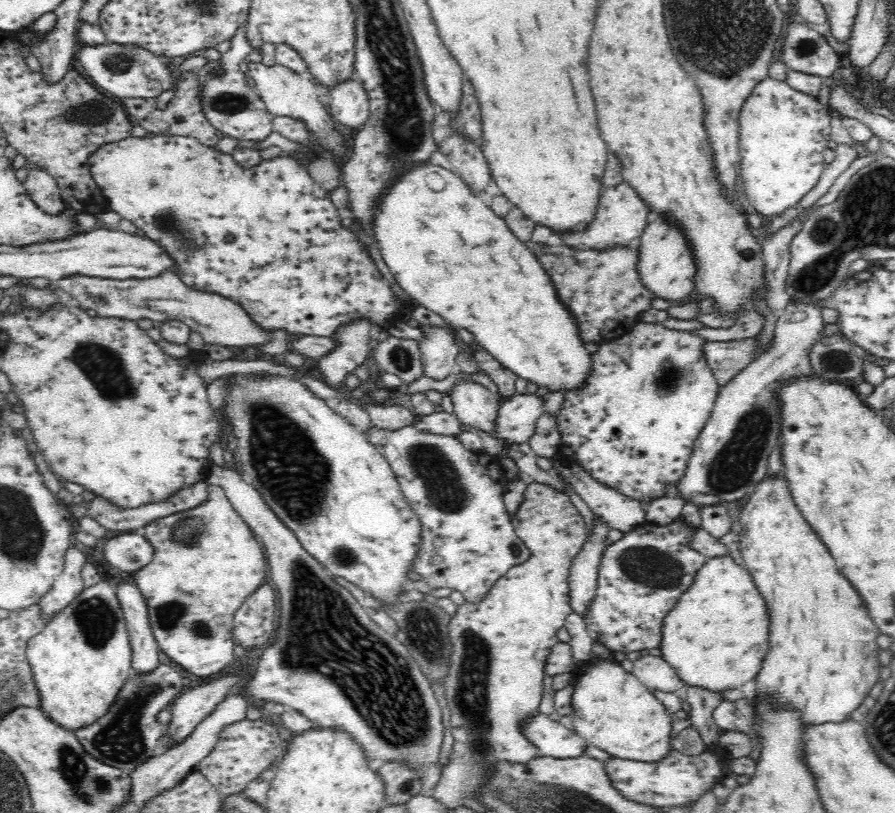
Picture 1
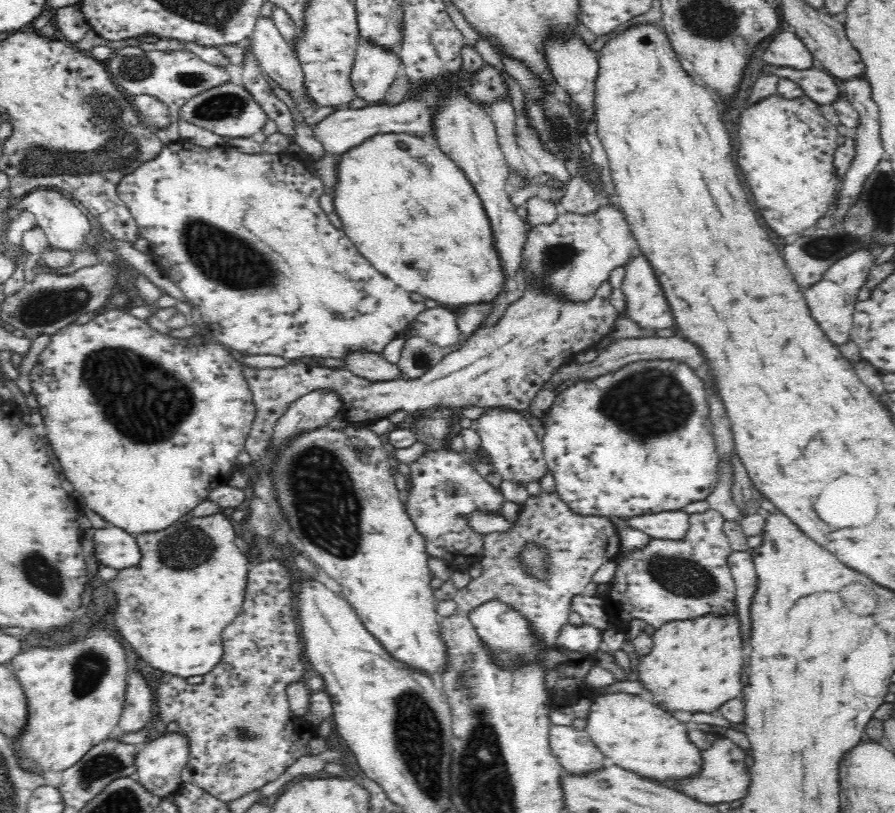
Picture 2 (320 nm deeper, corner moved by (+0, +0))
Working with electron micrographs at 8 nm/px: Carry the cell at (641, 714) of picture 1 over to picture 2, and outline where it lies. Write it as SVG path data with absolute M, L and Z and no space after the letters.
M606 692L591 695L589 703L585 731L590 740L608 758L612 758L614 764L658 780L682 778L690 776L690 772L698 772L700 750L688 742L686 726L678 722L670 712L648 702L644 694Z

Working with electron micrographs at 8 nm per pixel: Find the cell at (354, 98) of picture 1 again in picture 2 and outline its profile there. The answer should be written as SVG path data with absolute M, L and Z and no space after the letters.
M361 43L355 52L350 82L355 96L379 104L401 73L401 61L394 52Z

